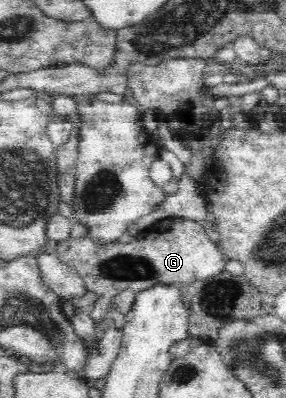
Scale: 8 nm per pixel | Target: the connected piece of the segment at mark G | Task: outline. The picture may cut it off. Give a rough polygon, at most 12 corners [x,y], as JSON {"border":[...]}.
{"border":[[180,217],[126,244],[89,236],[52,244],[97,300],[205,280],[223,250]]}

